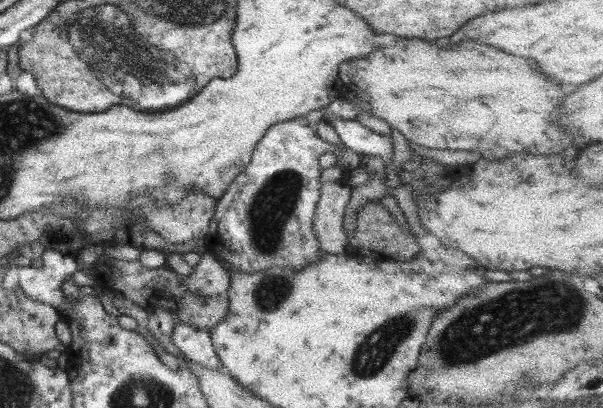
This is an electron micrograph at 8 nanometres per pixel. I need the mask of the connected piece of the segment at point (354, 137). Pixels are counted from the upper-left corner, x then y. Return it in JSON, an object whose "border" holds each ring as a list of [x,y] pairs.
{"border":[[[322,108],[322,120],[328,122],[337,133],[339,140],[358,156],[380,156],[385,166],[390,164],[392,139],[367,129],[355,119],[345,120]]]}

